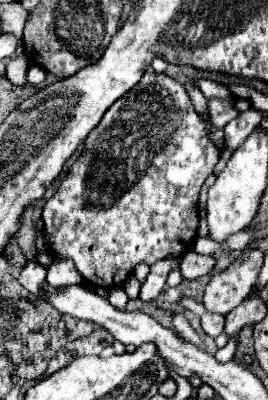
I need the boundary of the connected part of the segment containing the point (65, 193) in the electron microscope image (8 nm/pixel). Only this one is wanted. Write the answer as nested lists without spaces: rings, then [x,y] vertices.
[[[146,71],[126,97],[120,97],[84,141],[82,155],[72,163],[58,191],[42,211],[48,251],[54,259],[70,259],[76,271],[94,287],[118,287],[138,263],[156,263],[188,249],[198,229],[198,193],[218,163],[218,149],[194,111],[190,97],[178,81],[164,73]]]

